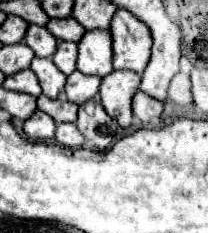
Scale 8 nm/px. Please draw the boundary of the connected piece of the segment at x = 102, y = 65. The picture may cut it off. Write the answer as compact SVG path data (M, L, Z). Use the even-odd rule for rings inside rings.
M86 31L78 43L76 69L84 75L106 77L112 73L112 37L108 31Z

